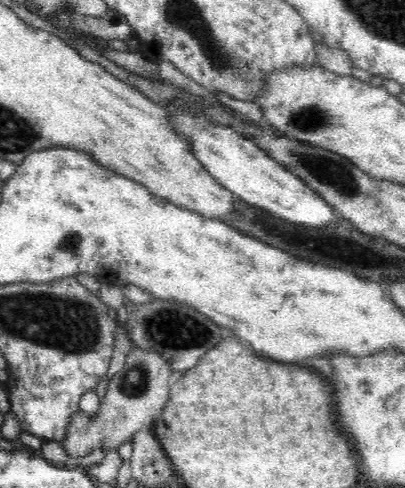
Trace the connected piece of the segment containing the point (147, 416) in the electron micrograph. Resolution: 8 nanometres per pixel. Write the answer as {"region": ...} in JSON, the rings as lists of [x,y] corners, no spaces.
{"region":[[[131,343],[123,369],[115,374],[108,384],[97,418],[90,419],[81,409],[73,414],[70,434],[65,441],[61,441],[65,451],[73,458],[81,458],[96,448],[117,449],[121,444],[131,442],[135,432],[144,427],[150,428],[160,416],[169,401],[173,378],[171,364],[163,359],[159,351],[139,349]]]}

